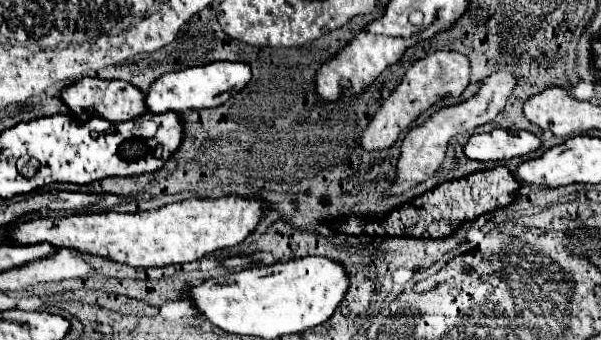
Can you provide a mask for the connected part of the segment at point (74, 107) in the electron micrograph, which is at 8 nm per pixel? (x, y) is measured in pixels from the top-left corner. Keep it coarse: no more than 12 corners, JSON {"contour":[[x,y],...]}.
{"contour":[[82,78],[62,90],[80,120],[126,122],[148,112],[124,80]]}

